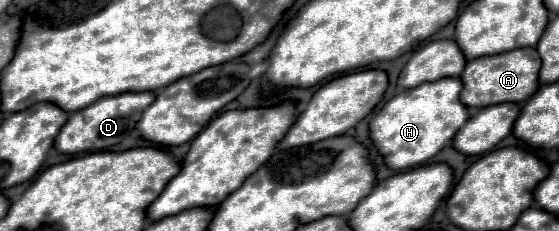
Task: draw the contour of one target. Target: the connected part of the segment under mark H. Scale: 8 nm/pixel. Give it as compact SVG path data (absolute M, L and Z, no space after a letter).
M439 78L393 96L371 120L371 138L393 170L415 168L431 160L441 148L451 144L453 136L467 124L469 108L461 104L461 78Z

